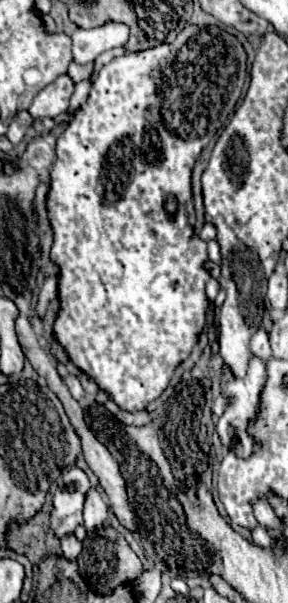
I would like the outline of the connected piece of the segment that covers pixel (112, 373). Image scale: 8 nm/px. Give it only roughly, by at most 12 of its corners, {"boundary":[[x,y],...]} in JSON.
{"boundary":[[246,51],[102,67],[56,143],[56,339],[124,411],[206,324],[192,165]]}

